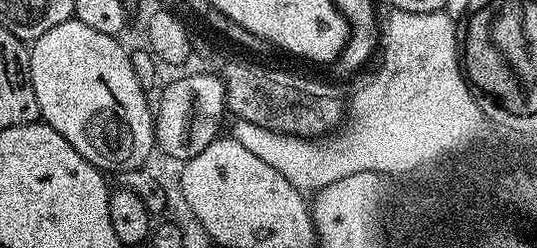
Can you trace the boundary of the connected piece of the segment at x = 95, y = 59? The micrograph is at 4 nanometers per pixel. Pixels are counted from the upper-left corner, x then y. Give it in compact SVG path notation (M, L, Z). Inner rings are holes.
M72 19L57 23L57 27L49 27L45 35L30 42L29 52L29 75L33 79L33 91L37 91L39 116L46 125L53 127L53 131L60 133L100 171L118 175L127 169L141 169L148 164L151 152L157 149L153 105L147 102L148 90L137 83L137 71L133 71L129 49L119 39L93 31L93 27L85 27L85 23Z

